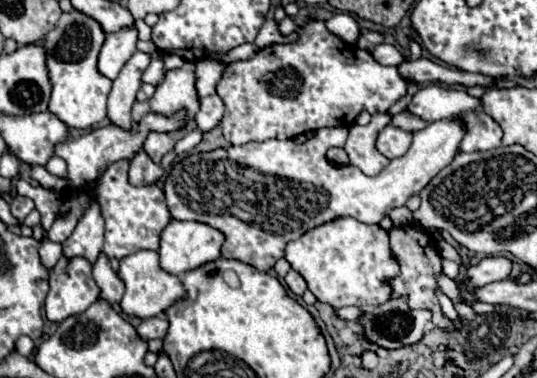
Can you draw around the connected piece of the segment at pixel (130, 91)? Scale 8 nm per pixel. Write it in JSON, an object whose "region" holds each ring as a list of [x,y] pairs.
{"region":[[[134,52],[128,64],[122,68],[118,78],[112,84],[112,92],[108,96],[108,118],[110,124],[130,130],[132,126],[132,104],[136,100],[136,92],[142,86],[142,72],[150,64],[150,56],[144,52]]]}

